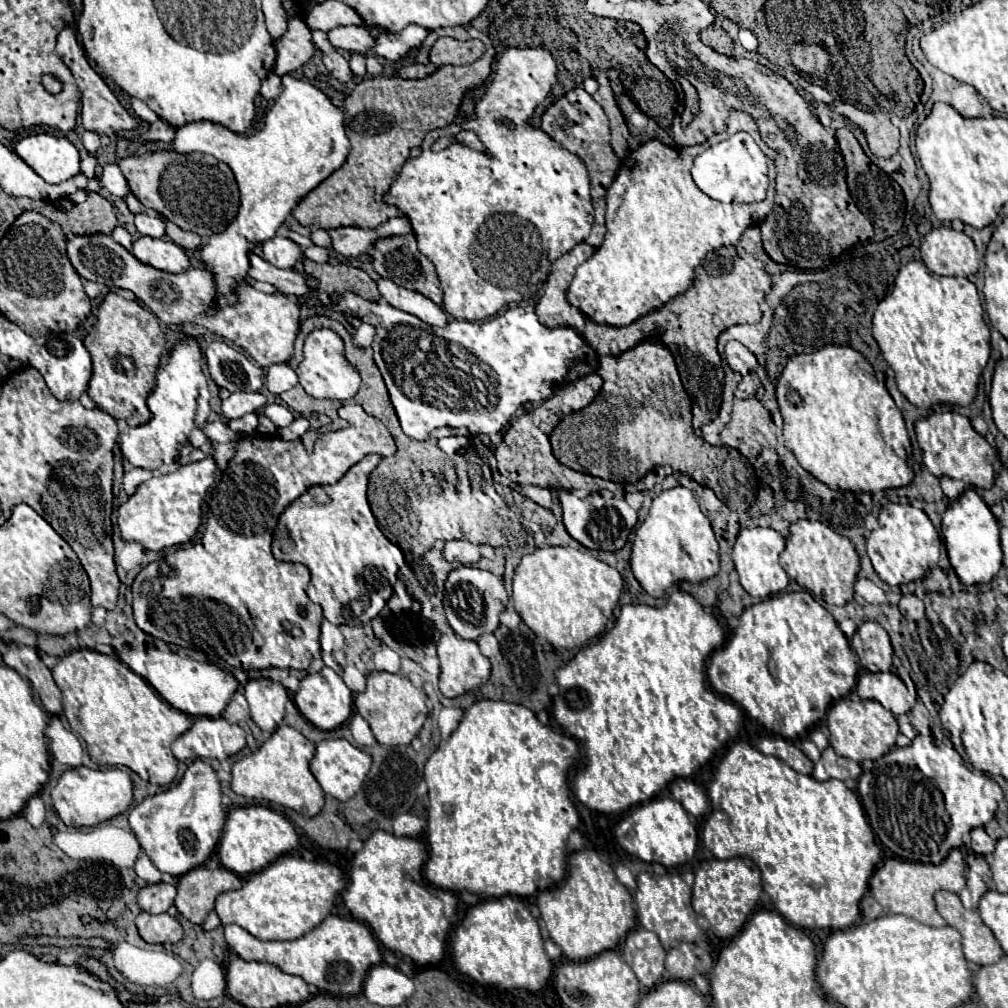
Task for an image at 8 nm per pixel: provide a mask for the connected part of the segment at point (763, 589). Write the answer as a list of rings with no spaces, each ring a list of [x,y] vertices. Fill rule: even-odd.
[[[754,527],[754,529],[742,529],[740,531],[740,535],[734,543],[734,549],[732,549],[732,561],[734,561],[736,571],[740,575],[740,583],[748,595],[764,599],[768,595],[774,595],[774,593],[780,593],[786,589],[788,575],[778,563],[778,557],[784,551],[784,541],[786,539],[770,527],[768,529]]]

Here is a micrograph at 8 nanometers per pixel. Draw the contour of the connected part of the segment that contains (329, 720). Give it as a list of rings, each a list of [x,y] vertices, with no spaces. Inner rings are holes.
[[[324,667],[322,671],[310,673],[300,681],[300,689],[294,693],[294,705],[314,727],[330,731],[348,721],[352,713],[352,691],[336,671]]]

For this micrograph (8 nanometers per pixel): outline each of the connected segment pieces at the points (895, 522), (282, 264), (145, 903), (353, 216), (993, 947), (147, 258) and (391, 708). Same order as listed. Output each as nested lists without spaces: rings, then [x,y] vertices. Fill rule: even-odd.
[[[886,503],[880,509],[878,523],[880,527],[870,533],[866,545],[874,571],[882,581],[888,585],[904,585],[924,577],[930,569],[936,567],[940,556],[940,535],[922,509],[912,505]]]
[[[272,237],[264,241],[264,259],[278,269],[292,269],[298,259],[302,259],[302,247],[286,237]]]
[[[170,883],[146,885],[138,893],[138,905],[142,911],[148,911],[148,913],[164,913],[174,903],[176,893],[178,893],[176,885],[170,885]]]
[[[446,27],[446,29],[430,31],[426,41],[422,43],[422,51],[424,51],[422,61],[428,61],[428,51],[440,37],[454,37],[458,41],[476,37],[482,43],[486,43],[486,53],[468,65],[460,65],[460,67],[444,65],[432,75],[418,81],[408,81],[398,77],[362,79],[344,103],[346,135],[352,143],[348,159],[326,181],[322,181],[316,189],[312,189],[308,195],[304,195],[298,201],[292,215],[300,225],[310,229],[320,227],[326,231],[344,225],[374,229],[378,227],[378,223],[402,215],[398,207],[388,205],[384,201],[384,195],[388,193],[390,185],[398,177],[396,171],[400,173],[402,163],[408,159],[410,149],[420,145],[430,129],[448,127],[454,121],[464,93],[468,89],[480,87],[492,71],[492,59],[494,59],[492,41],[474,27]]]
[[[938,891],[934,893],[936,909],[946,923],[960,931],[964,955],[976,965],[992,965],[1004,955],[994,933],[984,925],[978,911],[966,909],[956,893]]]
[[[140,237],[132,245],[132,255],[140,263],[166,273],[182,273],[188,269],[186,253],[172,241]]]
[[[380,671],[368,673],[366,689],[356,695],[354,707],[368,721],[376,741],[388,747],[408,745],[418,735],[428,717],[428,697],[424,689],[414,687],[410,679],[404,675],[392,675]]]

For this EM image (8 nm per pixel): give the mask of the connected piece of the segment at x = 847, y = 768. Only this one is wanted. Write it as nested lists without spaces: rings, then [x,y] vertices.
[[[826,747],[822,751],[822,757],[814,765],[812,777],[816,781],[828,781],[828,779],[858,779],[862,773],[860,765],[856,761],[850,761],[846,757],[840,757],[834,753],[832,747]]]

